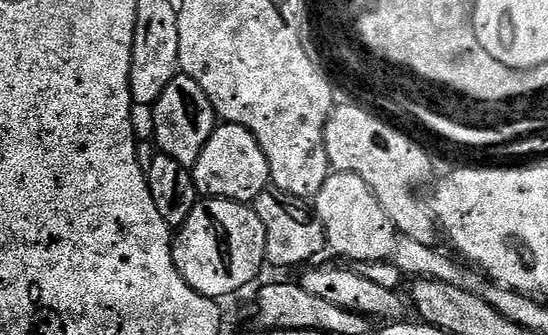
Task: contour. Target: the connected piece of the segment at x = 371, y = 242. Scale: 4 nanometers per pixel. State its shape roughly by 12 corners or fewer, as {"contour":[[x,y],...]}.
{"contour":[[349,171],[314,197],[329,252],[391,259],[398,232]]}

